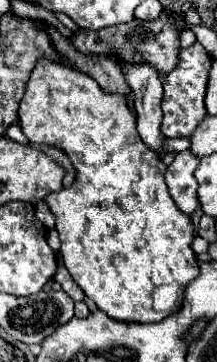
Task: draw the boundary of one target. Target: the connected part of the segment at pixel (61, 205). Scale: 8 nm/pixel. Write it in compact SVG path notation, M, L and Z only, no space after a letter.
M39 59L21 101L19 123L31 143L63 147L77 171L71 187L43 199L55 215L63 263L75 283L117 321L161 321L165 313L153 311L151 291L161 283L179 283L183 291L199 275L191 249L195 229L169 195L165 163L137 135L127 97L103 91L95 79L69 65Z

